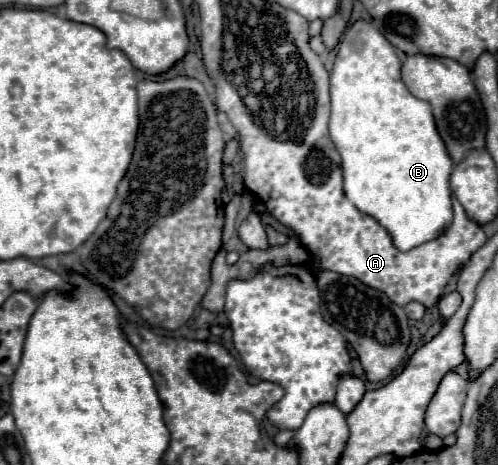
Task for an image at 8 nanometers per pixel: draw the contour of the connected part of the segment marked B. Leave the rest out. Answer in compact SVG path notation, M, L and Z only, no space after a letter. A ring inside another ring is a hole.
M357 20L339 42L331 70L329 134L341 156L345 196L363 214L373 216L393 238L399 250L411 250L437 238L453 220L449 176L453 162L437 134L431 104L415 98L401 80L401 60L395 48L371 22Z

